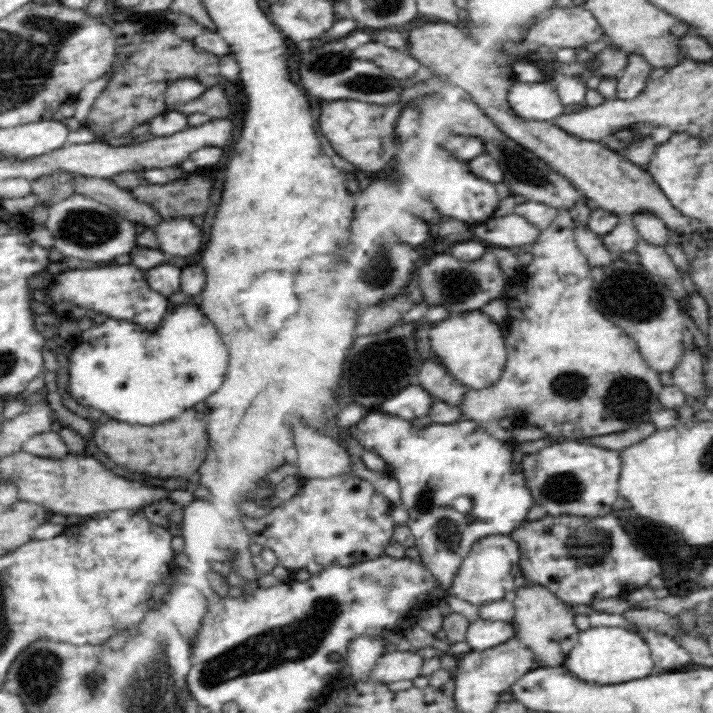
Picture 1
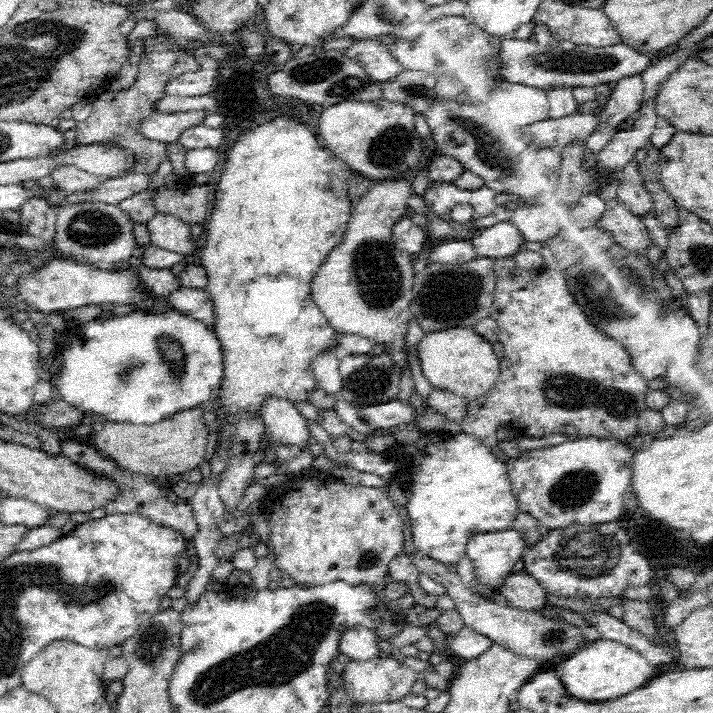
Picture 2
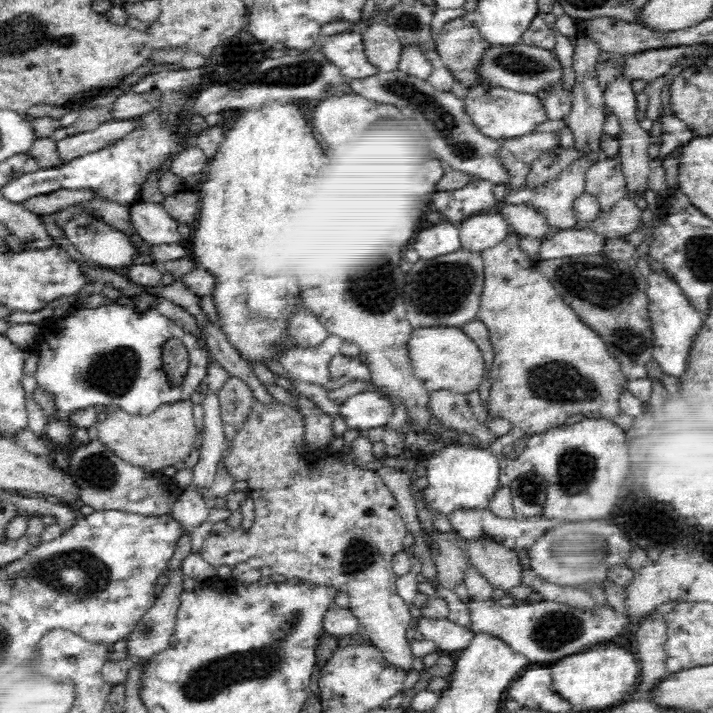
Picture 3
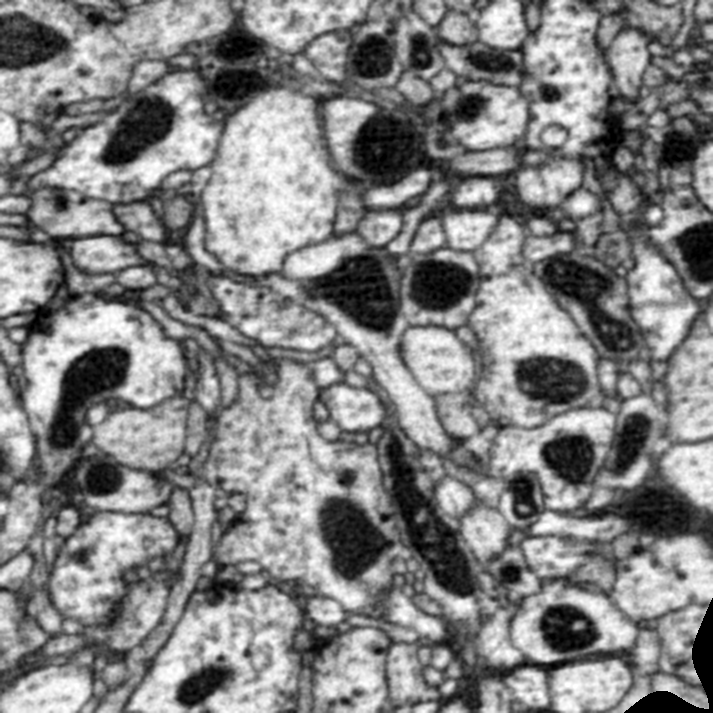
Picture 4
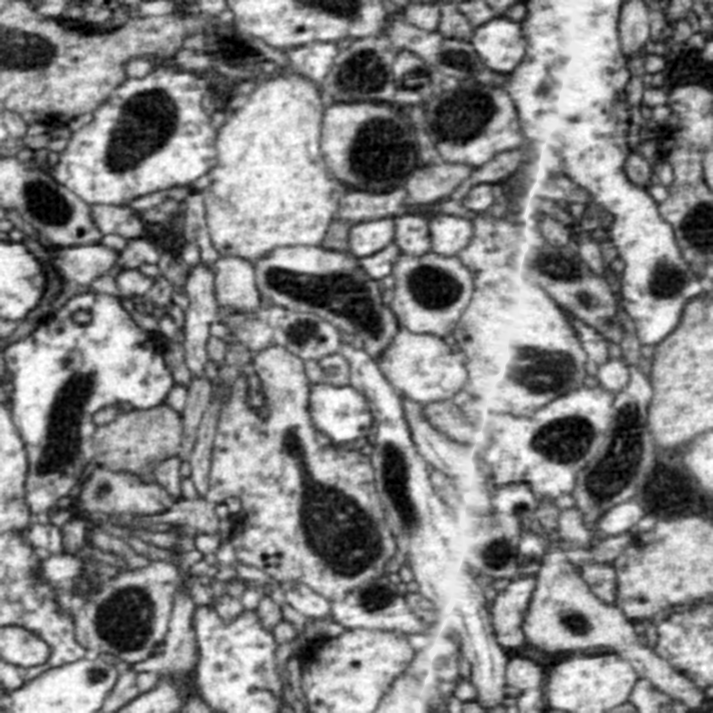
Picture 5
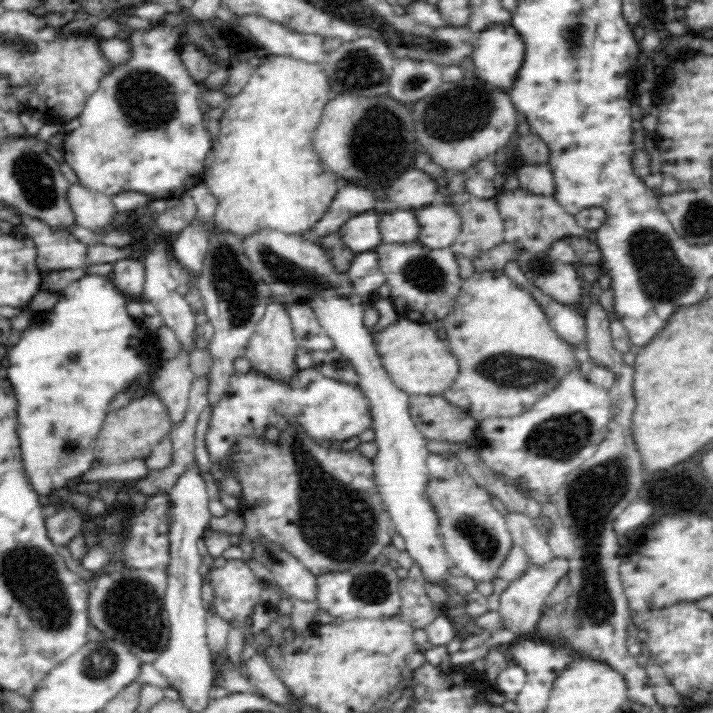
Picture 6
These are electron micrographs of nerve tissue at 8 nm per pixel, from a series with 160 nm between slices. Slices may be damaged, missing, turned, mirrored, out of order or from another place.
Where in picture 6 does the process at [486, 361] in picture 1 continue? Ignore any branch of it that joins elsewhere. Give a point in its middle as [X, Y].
[415, 357]

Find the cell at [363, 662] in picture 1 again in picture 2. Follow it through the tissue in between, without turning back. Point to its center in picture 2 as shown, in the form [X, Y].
[358, 642]

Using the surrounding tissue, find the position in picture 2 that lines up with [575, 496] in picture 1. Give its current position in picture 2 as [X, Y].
[576, 505]

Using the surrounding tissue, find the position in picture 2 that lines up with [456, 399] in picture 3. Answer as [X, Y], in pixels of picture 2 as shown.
[460, 404]

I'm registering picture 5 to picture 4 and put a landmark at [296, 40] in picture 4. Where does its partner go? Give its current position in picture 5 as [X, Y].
[295, 47]

